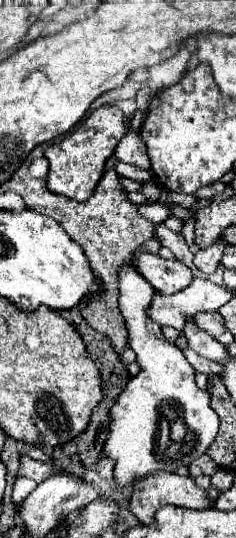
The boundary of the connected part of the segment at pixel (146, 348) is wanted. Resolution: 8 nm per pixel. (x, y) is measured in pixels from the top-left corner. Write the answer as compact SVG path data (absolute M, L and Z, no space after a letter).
M124 264L120 270L120 312L126 320L128 328L128 344L136 352L136 364L140 366L140 372L128 380L126 388L120 392L116 404L110 408L110 422L108 422L108 436L102 444L102 454L110 460L114 460L114 486L124 488L132 482L140 480L142 476L156 472L156 470L170 470L174 472L180 466L192 464L198 456L206 454L208 446L218 436L220 418L210 408L210 394L206 390L200 390L194 384L194 368L186 362L180 348L170 344L164 336L160 326L152 322L144 310L148 308L148 302L152 300L154 288L130 266Z

